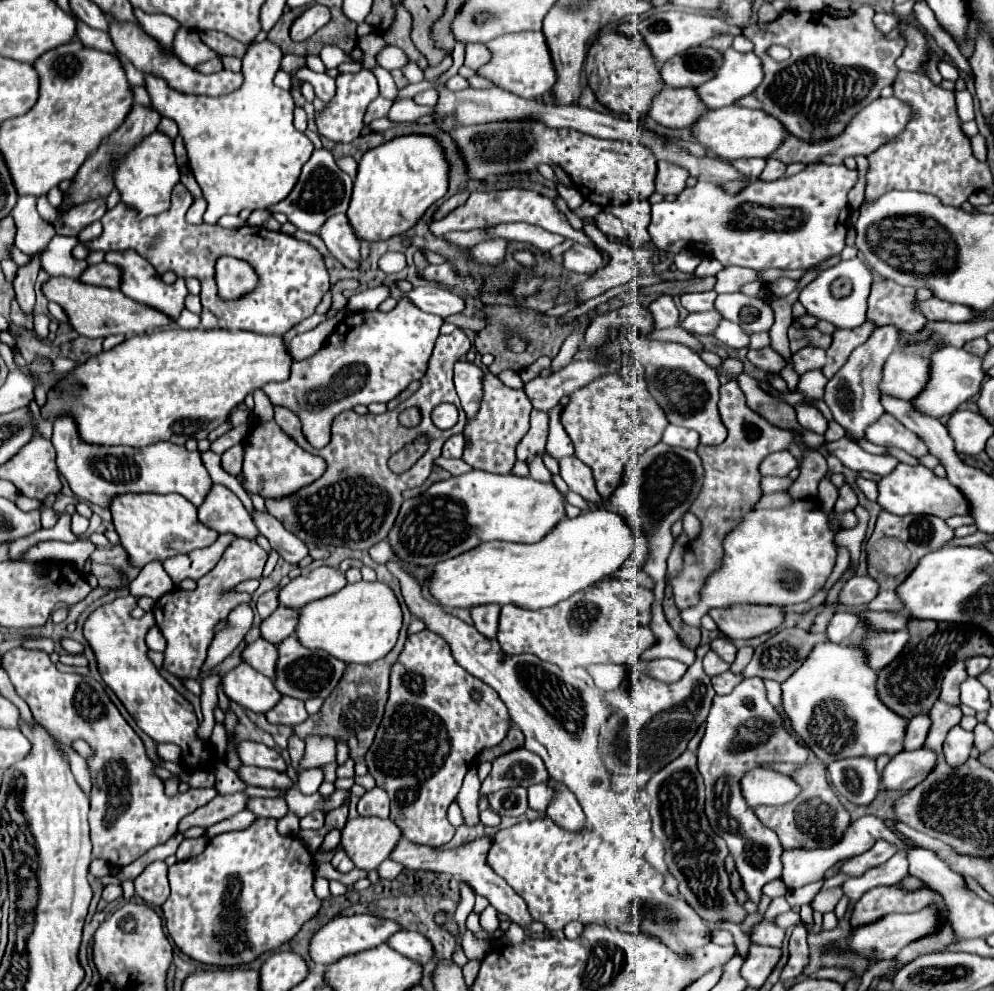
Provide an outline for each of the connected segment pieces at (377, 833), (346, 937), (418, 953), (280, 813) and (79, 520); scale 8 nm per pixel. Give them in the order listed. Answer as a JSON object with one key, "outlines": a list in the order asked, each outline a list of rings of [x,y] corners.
{"outlines":[[[[356,817],[346,821],[340,837],[340,847],[358,869],[372,871],[384,859],[388,859],[398,839],[400,829],[390,819]]],[[[352,915],[352,917],[334,917],[328,921],[320,931],[316,931],[310,939],[310,959],[320,965],[328,965],[338,961],[340,957],[360,953],[372,947],[378,947],[380,943],[386,943],[386,939],[400,929],[398,923],[388,919],[378,919],[374,915]]],[[[398,931],[388,939],[388,945],[398,951],[400,955],[406,955],[414,963],[428,963],[432,959],[432,945],[428,939],[424,939],[416,931]]],[[[248,799],[248,811],[252,811],[256,817],[274,817],[282,819],[288,813],[286,801],[280,799]]],[[[77,512],[74,513],[72,515],[72,533],[76,537],[82,537],[82,533],[86,533],[86,529],[88,529],[88,519],[82,517],[82,515],[78,515]]]]}

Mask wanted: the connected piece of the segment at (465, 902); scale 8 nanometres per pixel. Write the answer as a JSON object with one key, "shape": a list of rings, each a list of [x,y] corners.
{"shape":[[[460,881],[460,903],[458,903],[458,911],[454,913],[454,919],[458,921],[458,925],[460,925],[460,937],[458,937],[458,947],[460,947],[460,939],[462,939],[462,935],[464,935],[464,931],[466,931],[466,925],[464,925],[464,921],[466,921],[466,917],[468,917],[468,913],[474,909],[474,889],[470,887],[470,885],[466,885],[464,881]]]}

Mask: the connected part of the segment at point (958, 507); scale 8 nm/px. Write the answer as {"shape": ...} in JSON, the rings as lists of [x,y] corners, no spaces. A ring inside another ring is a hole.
{"shape":[[[898,463],[898,467],[882,477],[878,481],[878,503],[882,505],[882,509],[892,511],[894,515],[908,515],[908,513],[922,513],[922,515],[936,515],[940,519],[948,519],[954,515],[968,515],[970,507],[968,507],[968,499],[964,499],[964,493],[954,487],[946,477],[938,477],[934,475],[932,469],[924,467],[924,465],[904,465]]]}

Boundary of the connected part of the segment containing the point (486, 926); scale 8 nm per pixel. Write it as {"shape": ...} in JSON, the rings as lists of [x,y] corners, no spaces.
{"shape":[[[488,905],[482,913],[480,913],[480,927],[486,931],[486,933],[494,933],[498,929],[498,917],[496,917],[496,909],[492,905]]]}

